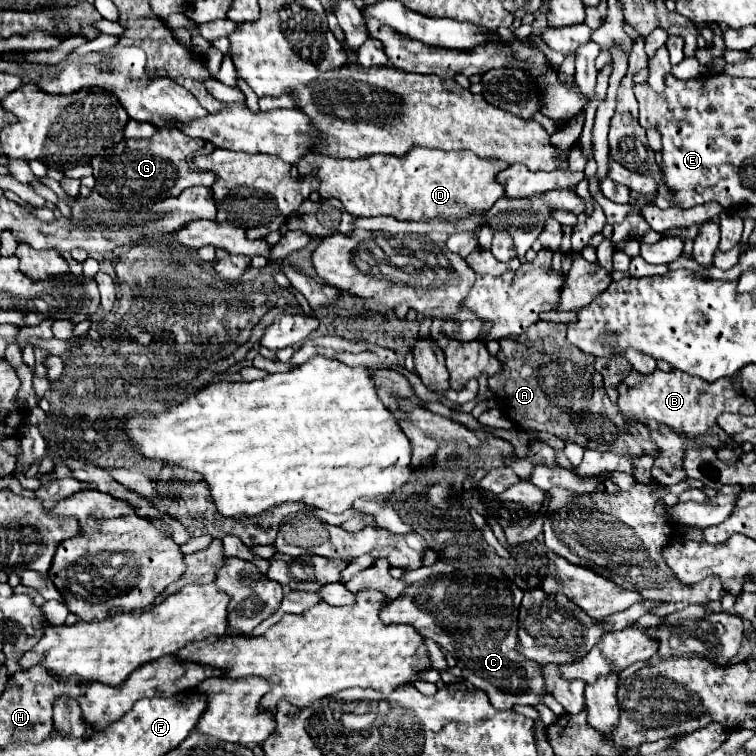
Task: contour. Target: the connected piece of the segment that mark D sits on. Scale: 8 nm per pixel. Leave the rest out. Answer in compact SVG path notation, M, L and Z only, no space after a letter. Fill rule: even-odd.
M414 146L404 156L374 154L358 160L308 154L304 166L298 164L298 168L306 172L316 170L320 194L338 198L352 216L394 216L398 220L424 220L434 216L464 218L474 210L490 210L494 202L504 196L504 186L500 186L496 174L506 166L506 162L492 158L476 158L472 150L444 152L420 146Z

